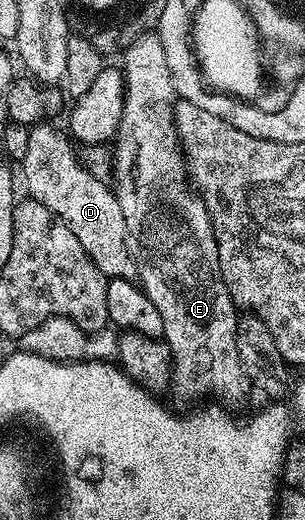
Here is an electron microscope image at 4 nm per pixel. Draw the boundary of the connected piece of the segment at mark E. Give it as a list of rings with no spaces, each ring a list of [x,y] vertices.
[[[146,32],[135,39],[123,50],[125,59],[119,63],[119,69],[125,80],[125,103],[123,112],[119,120],[115,137],[111,142],[111,189],[113,195],[119,202],[119,212],[123,212],[123,224],[127,228],[127,248],[131,252],[133,262],[137,265],[136,281],[139,283],[145,295],[159,308],[159,316],[163,316],[163,341],[171,348],[173,357],[173,380],[172,385],[177,386],[181,394],[186,394],[189,398],[197,398],[200,394],[214,394],[216,401],[221,404],[237,402],[245,393],[250,393],[251,387],[247,372],[243,372],[243,364],[239,364],[239,352],[237,351],[237,320],[239,311],[233,305],[231,296],[227,292],[227,284],[221,275],[219,268],[219,252],[217,251],[217,241],[213,231],[213,222],[209,219],[209,213],[205,207],[205,201],[196,189],[191,185],[187,177],[187,167],[185,164],[185,154],[181,151],[181,140],[177,136],[177,124],[175,121],[175,103],[179,95],[177,86],[171,80],[171,72],[167,69],[167,56],[163,53],[163,44],[159,41],[156,33]]]

